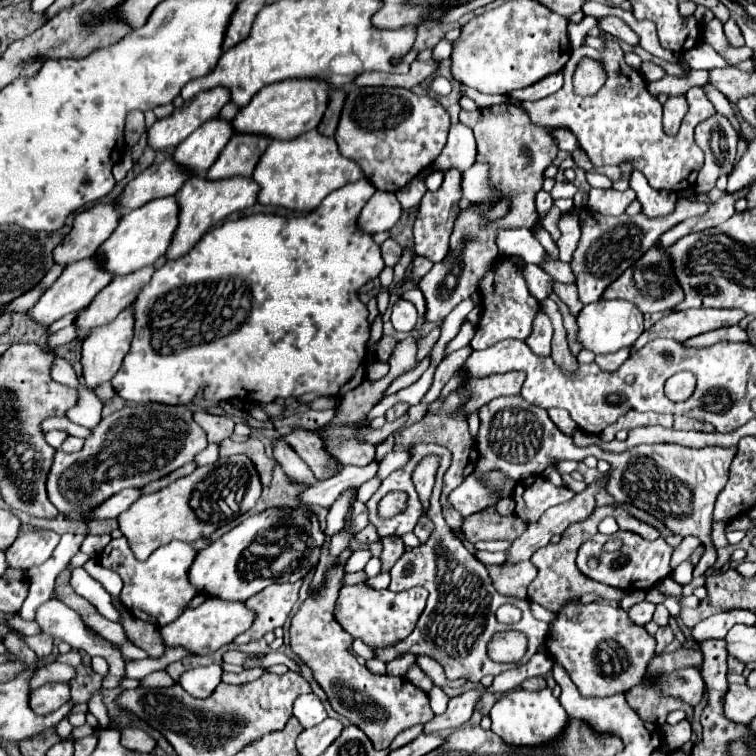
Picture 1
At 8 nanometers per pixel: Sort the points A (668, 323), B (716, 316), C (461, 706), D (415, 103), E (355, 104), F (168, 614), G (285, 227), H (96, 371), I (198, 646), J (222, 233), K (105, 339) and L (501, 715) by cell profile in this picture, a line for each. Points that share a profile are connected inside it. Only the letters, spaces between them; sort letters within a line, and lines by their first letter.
A B
C
D E
F
G J
H K
I
L

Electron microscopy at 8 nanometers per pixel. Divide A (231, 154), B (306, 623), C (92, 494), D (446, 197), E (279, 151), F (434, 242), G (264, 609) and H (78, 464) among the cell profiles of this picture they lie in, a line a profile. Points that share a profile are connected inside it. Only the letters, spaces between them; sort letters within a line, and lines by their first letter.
A
B
C H
D F
E
G

